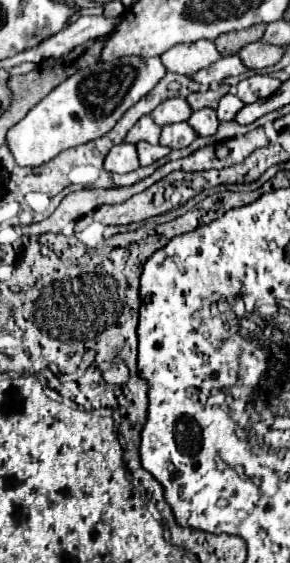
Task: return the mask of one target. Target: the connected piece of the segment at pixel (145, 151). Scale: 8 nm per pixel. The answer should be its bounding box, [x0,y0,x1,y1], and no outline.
[137,142,171,166]

